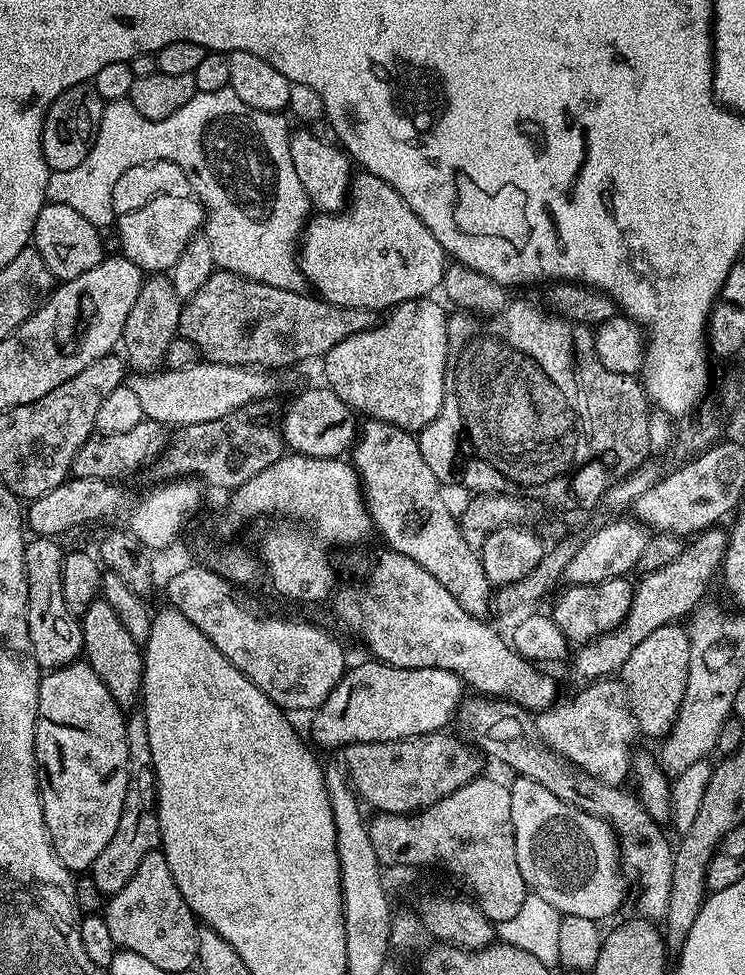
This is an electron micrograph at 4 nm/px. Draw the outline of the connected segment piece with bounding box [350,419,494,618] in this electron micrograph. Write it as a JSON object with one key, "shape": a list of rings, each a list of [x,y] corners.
{"shape":[[[365,419],[351,449],[350,463],[360,476],[364,505],[368,508],[372,527],[388,543],[385,545],[418,562],[426,574],[434,574],[466,614],[487,617],[493,585],[488,583],[486,570],[482,570],[479,551],[468,545],[471,544],[469,537],[461,530],[457,513],[448,509],[440,493],[440,480],[434,478],[434,470],[426,466],[419,439],[390,422]]]}

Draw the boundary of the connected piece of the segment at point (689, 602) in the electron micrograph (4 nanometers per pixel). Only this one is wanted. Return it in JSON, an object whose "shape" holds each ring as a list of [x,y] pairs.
{"shape":[[[720,526],[707,528],[691,542],[685,543],[682,554],[678,554],[674,562],[662,566],[662,570],[654,570],[639,577],[640,584],[638,580],[624,621],[613,632],[602,634],[597,640],[589,640],[587,644],[575,649],[577,652],[572,660],[572,668],[584,682],[615,677],[638,642],[644,641],[649,634],[654,634],[658,626],[683,621],[684,615],[687,617],[697,611],[702,602],[700,599],[708,590],[708,583],[715,574],[717,577],[724,562],[728,532],[722,529]]]}

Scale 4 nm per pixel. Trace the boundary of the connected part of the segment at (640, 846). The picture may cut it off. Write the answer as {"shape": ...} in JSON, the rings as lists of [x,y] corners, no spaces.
{"shape":[[[480,694],[469,695],[461,703],[458,709],[458,724],[468,736],[477,736],[484,744],[492,744],[496,740],[496,756],[508,768],[513,768],[513,773],[521,776],[529,776],[534,782],[546,786],[554,798],[582,810],[586,814],[596,816],[600,820],[607,820],[609,828],[612,829],[617,841],[618,851],[620,853],[620,863],[625,873],[633,872],[636,880],[640,883],[640,893],[636,896],[636,908],[641,917],[653,922],[663,921],[666,914],[666,906],[670,906],[670,882],[672,881],[672,853],[673,845],[668,845],[668,840],[664,837],[661,825],[640,805],[631,791],[627,792],[627,787],[619,784],[607,784],[590,774],[586,774],[578,766],[574,766],[563,756],[552,751],[548,744],[540,737],[536,729],[536,721],[533,713],[520,704],[514,704],[507,698],[485,698]]]}

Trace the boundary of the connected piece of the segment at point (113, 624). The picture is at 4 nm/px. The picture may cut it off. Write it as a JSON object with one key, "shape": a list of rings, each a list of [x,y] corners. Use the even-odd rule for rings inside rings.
{"shape":[[[97,598],[79,617],[79,622],[84,639],[83,659],[94,670],[94,674],[102,678],[102,686],[110,690],[110,698],[114,698],[119,708],[135,709],[141,703],[144,686],[144,653],[141,645],[130,638],[117,612],[103,598]]]}

